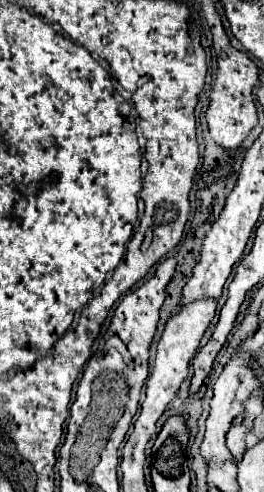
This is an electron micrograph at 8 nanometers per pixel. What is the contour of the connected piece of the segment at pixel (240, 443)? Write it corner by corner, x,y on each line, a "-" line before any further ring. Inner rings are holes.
231,425
231,429
227,431
225,439
227,439
227,449
231,451
231,455
241,461
243,459
243,451
245,451
245,435
247,429
243,425

